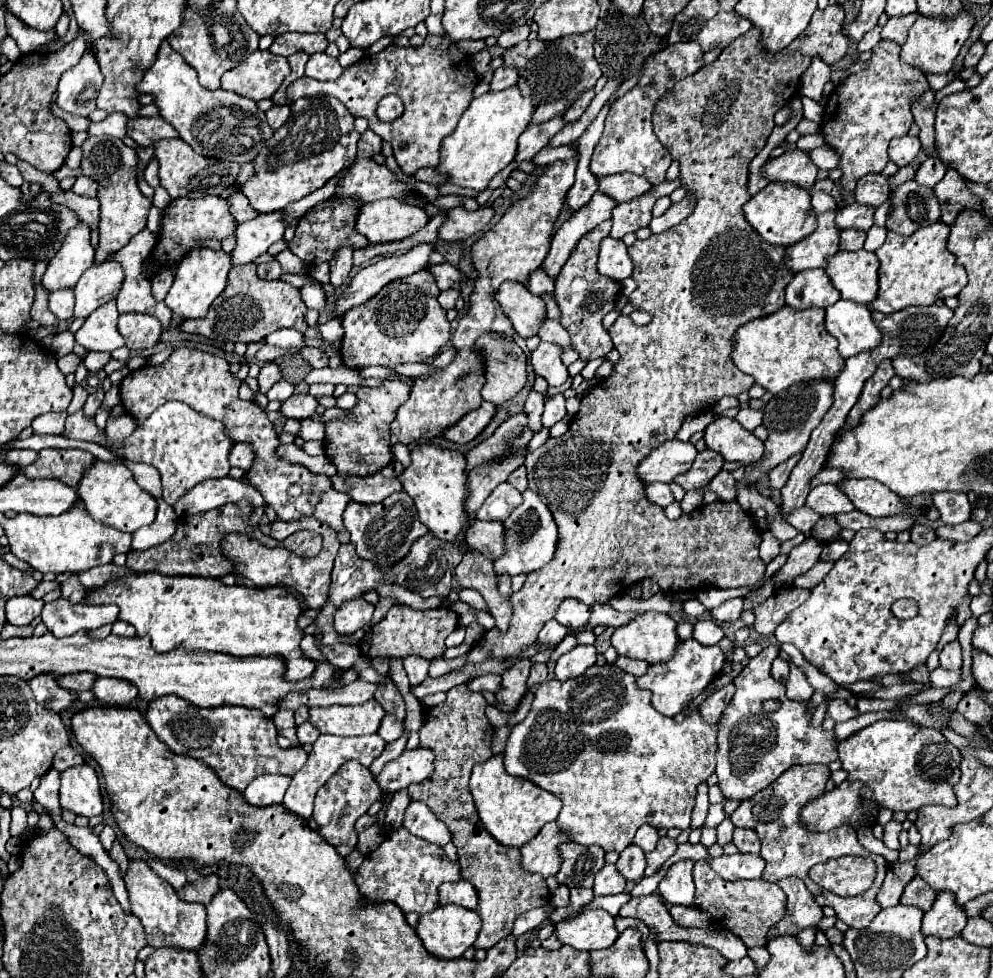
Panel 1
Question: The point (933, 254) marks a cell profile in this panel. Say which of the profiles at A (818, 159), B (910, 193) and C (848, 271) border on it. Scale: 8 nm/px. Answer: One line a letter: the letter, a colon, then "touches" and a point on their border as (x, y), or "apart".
A: apart
B: touches (913, 231)
C: touches (877, 278)

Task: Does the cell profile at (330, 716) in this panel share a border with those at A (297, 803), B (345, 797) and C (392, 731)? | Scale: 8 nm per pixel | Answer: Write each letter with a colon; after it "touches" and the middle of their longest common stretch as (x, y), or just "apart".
A: touches (347, 735)
B: apart
C: touches (380, 722)

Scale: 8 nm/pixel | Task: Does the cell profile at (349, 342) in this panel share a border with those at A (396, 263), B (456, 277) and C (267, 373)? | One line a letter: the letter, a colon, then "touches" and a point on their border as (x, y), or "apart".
A: touches (382, 288)
B: touches (434, 278)
C: apart

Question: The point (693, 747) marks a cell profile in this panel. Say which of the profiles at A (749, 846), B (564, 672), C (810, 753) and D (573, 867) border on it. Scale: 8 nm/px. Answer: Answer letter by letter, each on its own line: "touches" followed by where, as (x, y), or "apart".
A: apart
B: touches (577, 675)
C: touches (717, 748)
D: touches (589, 845)

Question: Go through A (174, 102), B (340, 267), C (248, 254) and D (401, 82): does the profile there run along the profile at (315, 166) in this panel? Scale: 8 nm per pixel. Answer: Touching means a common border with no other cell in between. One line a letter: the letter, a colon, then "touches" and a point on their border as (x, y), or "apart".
A: touches (263, 147)
B: apart
C: touches (271, 211)
D: touches (331, 96)

